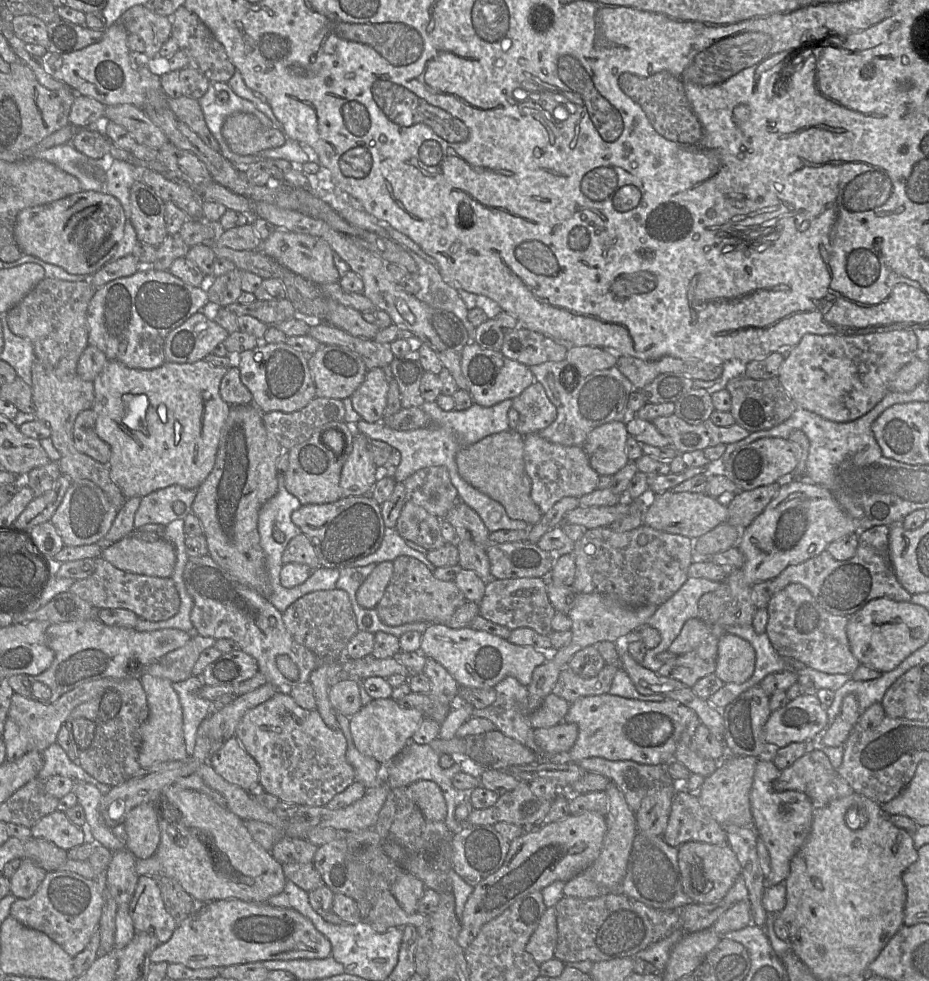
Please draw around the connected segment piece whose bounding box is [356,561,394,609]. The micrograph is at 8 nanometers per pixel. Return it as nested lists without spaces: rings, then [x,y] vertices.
[[[393,562],[377,564],[356,592],[358,604],[365,609],[373,609],[380,602],[393,574]]]

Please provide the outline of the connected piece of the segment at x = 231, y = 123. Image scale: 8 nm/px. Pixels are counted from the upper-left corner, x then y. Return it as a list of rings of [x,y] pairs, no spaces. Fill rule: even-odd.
[[[243,112],[229,115],[221,134],[231,151],[242,156],[280,147],[288,140],[282,130],[266,128],[255,115]]]

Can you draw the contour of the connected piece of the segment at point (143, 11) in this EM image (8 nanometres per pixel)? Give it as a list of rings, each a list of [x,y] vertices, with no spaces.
[[[145,5],[127,9],[118,19],[129,34],[138,35],[145,44],[144,53],[149,58],[159,55],[162,45],[171,37],[171,17],[149,10]]]

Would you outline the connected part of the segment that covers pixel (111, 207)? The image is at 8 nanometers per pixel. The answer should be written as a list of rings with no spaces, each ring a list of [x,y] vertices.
[[[80,191],[62,199],[25,208],[14,224],[14,238],[22,254],[59,266],[69,274],[93,275],[115,254],[124,235],[120,202],[104,191]]]

